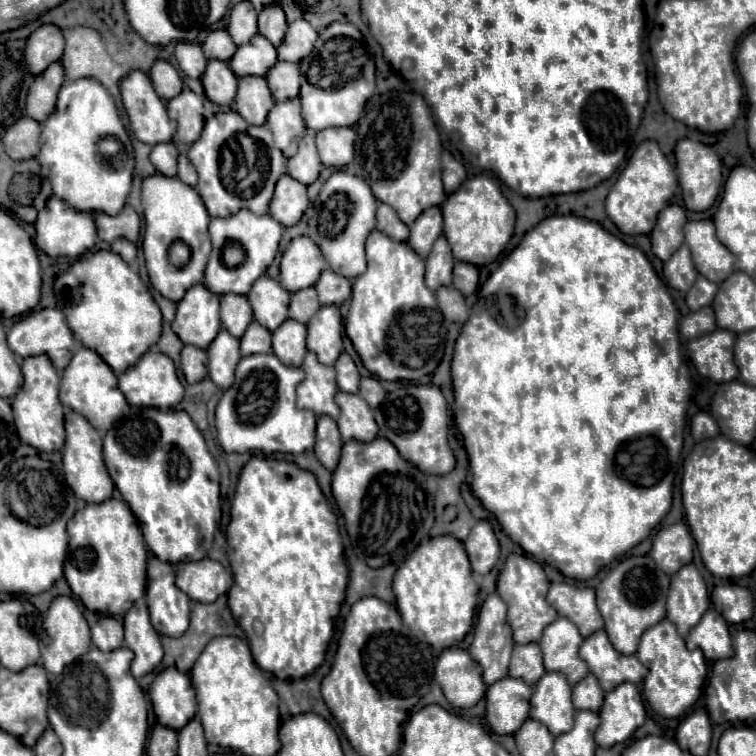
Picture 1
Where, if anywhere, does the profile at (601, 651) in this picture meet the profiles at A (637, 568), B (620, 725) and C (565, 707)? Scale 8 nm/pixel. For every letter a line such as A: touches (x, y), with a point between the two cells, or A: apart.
A: touches (614, 646)
B: touches (624, 682)
C: apart

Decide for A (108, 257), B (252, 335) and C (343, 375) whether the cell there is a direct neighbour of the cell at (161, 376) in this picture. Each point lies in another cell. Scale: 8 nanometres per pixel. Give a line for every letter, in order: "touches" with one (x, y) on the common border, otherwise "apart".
A: touches (137, 361)
B: apart
C: apart

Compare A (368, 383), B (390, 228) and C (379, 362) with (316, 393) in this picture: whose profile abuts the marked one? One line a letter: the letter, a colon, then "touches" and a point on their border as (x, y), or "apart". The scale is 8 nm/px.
A: apart
B: apart
C: apart

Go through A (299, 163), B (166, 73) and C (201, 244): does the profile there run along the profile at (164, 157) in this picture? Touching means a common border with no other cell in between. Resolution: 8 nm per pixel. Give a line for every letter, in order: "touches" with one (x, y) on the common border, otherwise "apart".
A: apart
B: apart
C: touches (165, 174)

